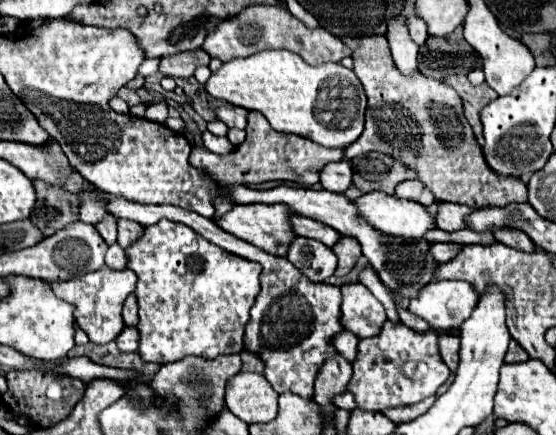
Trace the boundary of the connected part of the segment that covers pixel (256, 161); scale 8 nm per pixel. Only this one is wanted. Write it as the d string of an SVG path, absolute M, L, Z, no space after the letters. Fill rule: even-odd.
M247 111L246 140L244 144L236 146L236 150L230 156L218 156L208 152L206 148L192 148L190 164L196 168L208 170L208 174L220 184L220 186L232 186L232 184L262 184L268 180L282 180L282 182L294 182L298 186L312 186L320 178L320 170L328 162L342 160L342 150L330 150L322 148L320 144L314 144L312 140L294 136L294 134L282 134L270 128L268 120L258 111Z

